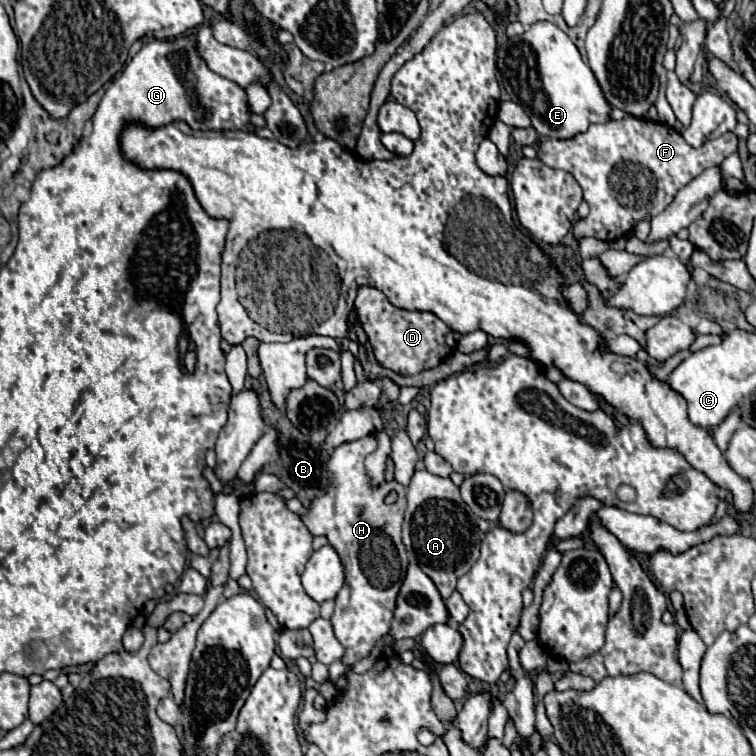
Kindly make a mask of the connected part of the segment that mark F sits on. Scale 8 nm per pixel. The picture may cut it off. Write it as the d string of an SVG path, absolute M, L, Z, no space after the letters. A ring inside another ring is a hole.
M624 116L622 120L590 126L586 134L576 134L574 138L548 138L540 142L538 156L550 168L570 172L584 190L590 214L576 220L572 228L574 236L578 240L592 236L604 242L614 242L616 238L630 234L640 220L658 216L682 186L702 170L720 164L736 152L736 148L738 138L732 132L726 132L700 148L692 148L680 132L662 122Z

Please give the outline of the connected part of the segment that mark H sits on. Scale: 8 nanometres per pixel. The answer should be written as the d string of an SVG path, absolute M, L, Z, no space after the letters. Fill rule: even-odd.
M376 434L338 446L328 460L330 486L322 498L312 500L310 514L302 518L314 536L328 538L346 568L344 588L336 596L336 608L332 614L334 634L346 648L342 658L344 664L354 664L368 656L374 642L388 634L396 596L408 566L408 556L400 540L402 516L406 510L406 488L398 482L388 482L372 490L364 470L364 458L374 452L376 446ZM390 492L398 494L398 508L386 504L386 496Z

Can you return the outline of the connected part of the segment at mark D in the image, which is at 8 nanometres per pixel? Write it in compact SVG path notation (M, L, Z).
M360 288L354 302L354 310L358 314L360 326L368 336L376 360L384 368L390 368L400 376L412 376L422 370L434 368L456 348L454 332L438 316L434 316L432 312L408 312L396 308L376 288Z

